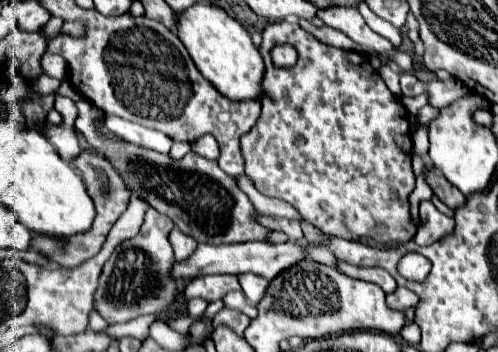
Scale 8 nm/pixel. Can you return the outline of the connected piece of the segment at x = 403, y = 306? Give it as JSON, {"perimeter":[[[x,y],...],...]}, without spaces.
{"perimeter":[[[397,288],[393,294],[387,294],[387,304],[395,310],[407,310],[409,306],[417,304],[417,294],[409,288]]]}

